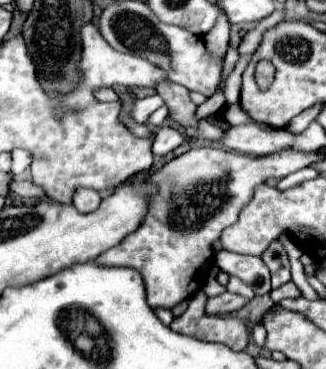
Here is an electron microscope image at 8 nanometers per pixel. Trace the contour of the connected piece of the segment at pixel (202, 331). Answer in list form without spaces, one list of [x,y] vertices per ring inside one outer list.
[[[197,291],[189,299],[189,307],[181,317],[175,317],[171,329],[183,335],[197,337],[201,341],[223,343],[233,351],[243,351],[249,343],[249,329],[243,321],[233,317],[215,317],[205,313],[207,295]]]

